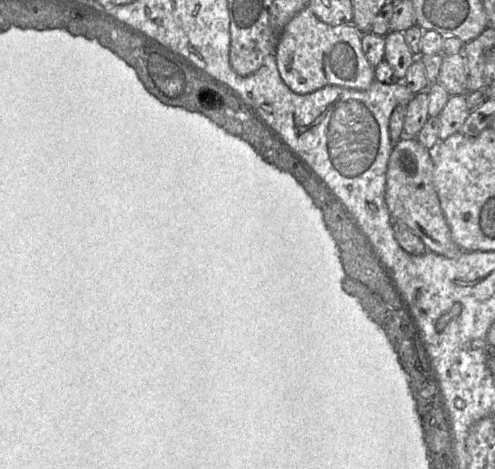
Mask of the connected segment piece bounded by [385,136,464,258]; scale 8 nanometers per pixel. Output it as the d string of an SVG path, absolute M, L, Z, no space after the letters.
M403 136L394 143L388 160L385 201L392 219L405 224L422 240L428 251L444 255L448 258L456 258L464 250L452 240L449 226L441 209L439 197L433 184L433 169L433 151L420 144L415 137Z

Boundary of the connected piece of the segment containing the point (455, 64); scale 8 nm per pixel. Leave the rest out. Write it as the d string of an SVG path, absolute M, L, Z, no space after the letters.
M463 53L444 55L440 67L438 82L441 83L451 95L467 95L468 68Z

